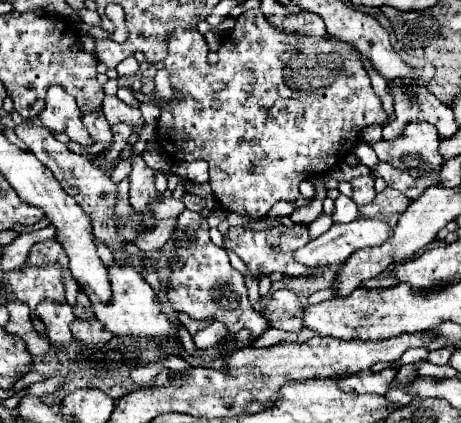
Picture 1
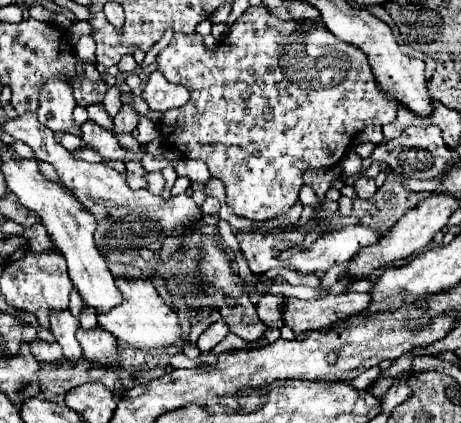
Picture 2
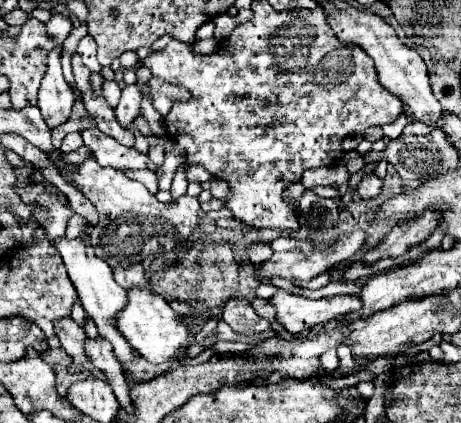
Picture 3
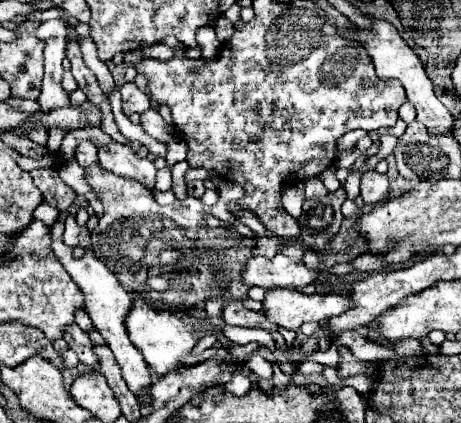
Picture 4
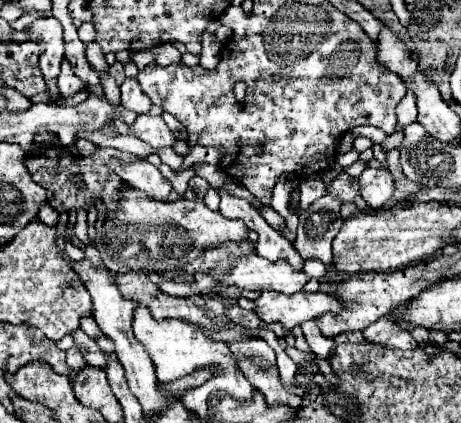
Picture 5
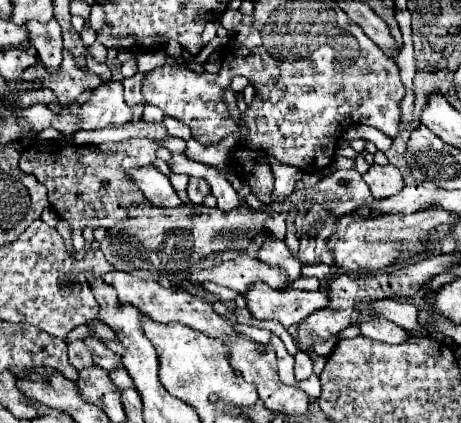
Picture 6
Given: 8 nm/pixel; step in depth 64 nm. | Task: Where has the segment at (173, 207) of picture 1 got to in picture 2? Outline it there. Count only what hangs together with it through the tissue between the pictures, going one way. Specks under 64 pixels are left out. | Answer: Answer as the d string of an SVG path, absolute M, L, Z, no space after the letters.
M28 112L28 114L24 114L24 116L16 118L16 120L8 120L8 122L4 124L4 130L6 130L8 134L12 134L16 140L28 144L28 146L34 150L34 154L36 154L38 160L52 164L54 170L56 170L56 174L58 174L58 178L60 178L60 182L76 196L76 200L78 200L84 208L88 208L88 210L96 216L96 222L98 222L98 226L96 226L96 236L94 236L96 246L98 246L98 250L102 252L102 256L108 258L108 260L112 260L112 262L128 264L128 262L124 262L124 260L126 260L126 254L136 252L138 248L142 248L142 246L144 246L144 240L146 240L146 242L148 242L148 240L154 240L154 238L160 236L160 232L166 232L166 236L170 236L172 230L176 230L178 226L189 226L192 223L196 223L202 217L200 208L192 202L192 198L190 198L188 194L170 196L168 200L164 200L162 196L154 196L154 194L150 194L148 190L132 192L130 186L126 184L124 174L116 172L116 170L112 170L112 168L108 168L108 166L104 166L104 164L90 164L90 162L84 162L84 160L74 158L72 152L68 152L60 142L54 140L52 130L50 130L50 128L44 128L44 124L40 124L40 122L38 122L38 116L32 114L32 112Z

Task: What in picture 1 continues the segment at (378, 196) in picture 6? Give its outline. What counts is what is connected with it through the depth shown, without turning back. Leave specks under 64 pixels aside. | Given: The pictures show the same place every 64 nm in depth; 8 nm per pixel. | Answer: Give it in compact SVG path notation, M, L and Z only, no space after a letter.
M360 176L360 178L352 178L352 200L362 206L362 204L370 204L376 196L374 192L374 178L372 176Z

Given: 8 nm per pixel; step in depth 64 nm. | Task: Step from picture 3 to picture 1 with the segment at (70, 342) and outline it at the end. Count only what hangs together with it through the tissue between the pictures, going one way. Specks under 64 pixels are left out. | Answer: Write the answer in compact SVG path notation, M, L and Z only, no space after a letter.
M44 302L44 304L40 304L40 308L36 308L36 312L32 312L32 318L40 320L44 324L46 336L52 344L66 346L74 340L74 336L70 332L70 324L74 320L74 314L66 302L64 304Z

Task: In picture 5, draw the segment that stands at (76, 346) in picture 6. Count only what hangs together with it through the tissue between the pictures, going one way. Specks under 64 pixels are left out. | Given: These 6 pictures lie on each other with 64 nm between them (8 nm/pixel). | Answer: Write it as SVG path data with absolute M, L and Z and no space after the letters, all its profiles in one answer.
M72 346L72 348L66 352L66 362L68 362L68 366L70 366L72 370L80 370L80 368L86 366L86 362L84 362L84 358L82 358L82 354L80 354L80 350L78 350L76 346Z

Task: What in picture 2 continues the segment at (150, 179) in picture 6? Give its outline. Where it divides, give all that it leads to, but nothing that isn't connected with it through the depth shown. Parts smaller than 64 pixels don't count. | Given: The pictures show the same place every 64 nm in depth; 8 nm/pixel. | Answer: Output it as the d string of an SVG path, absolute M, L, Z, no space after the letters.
M92 120L84 122L82 132L84 132L82 134L82 140L90 148L94 148L96 152L100 152L104 158L108 158L108 160L140 160L144 156L142 152L140 154L132 154L130 150L122 148L110 130L98 126Z

